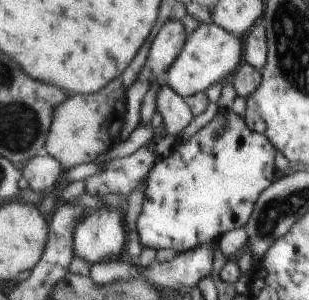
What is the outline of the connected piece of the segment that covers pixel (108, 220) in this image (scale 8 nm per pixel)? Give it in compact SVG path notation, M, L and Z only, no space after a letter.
M110 206L83 218L74 232L74 254L91 265L119 256L127 244L123 219L124 214Z

